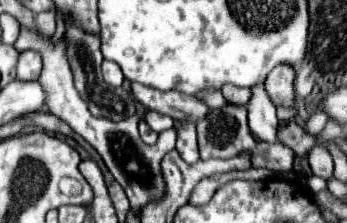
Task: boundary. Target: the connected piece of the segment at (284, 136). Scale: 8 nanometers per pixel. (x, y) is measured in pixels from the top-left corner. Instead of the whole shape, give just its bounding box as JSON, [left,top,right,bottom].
[280,122,314,156]

